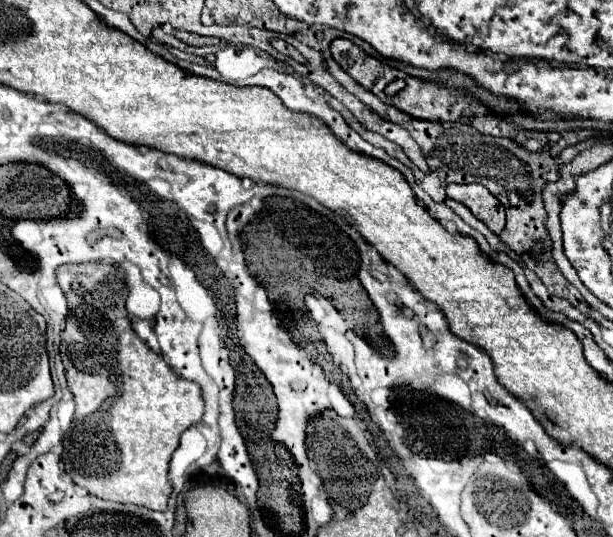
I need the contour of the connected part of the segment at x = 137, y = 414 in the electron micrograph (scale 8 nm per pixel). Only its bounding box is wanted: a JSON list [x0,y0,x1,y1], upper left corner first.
[57,262,205,510]

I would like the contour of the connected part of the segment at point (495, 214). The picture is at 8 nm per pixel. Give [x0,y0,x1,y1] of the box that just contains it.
[447,184,505,234]

